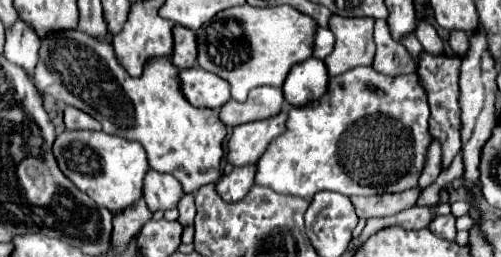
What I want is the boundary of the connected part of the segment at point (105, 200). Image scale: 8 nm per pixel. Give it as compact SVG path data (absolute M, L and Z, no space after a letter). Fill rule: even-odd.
M69 131L55 137L53 153L59 169L75 187L109 211L123 211L143 195L143 177L149 169L147 153L137 141L107 135L103 131Z

